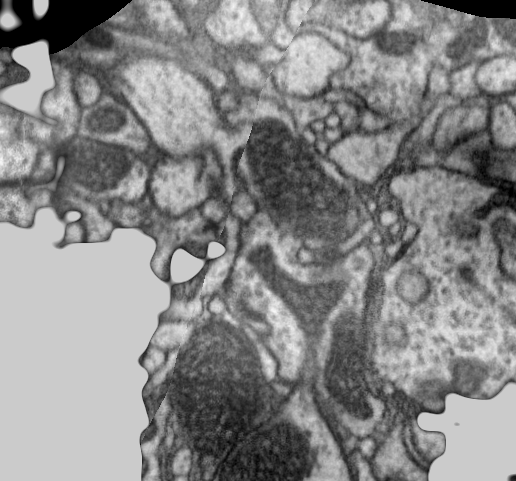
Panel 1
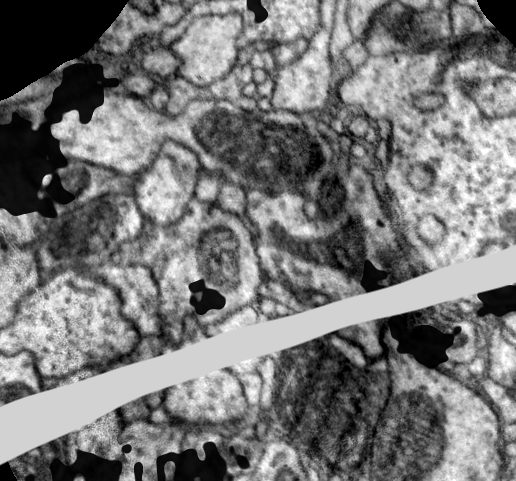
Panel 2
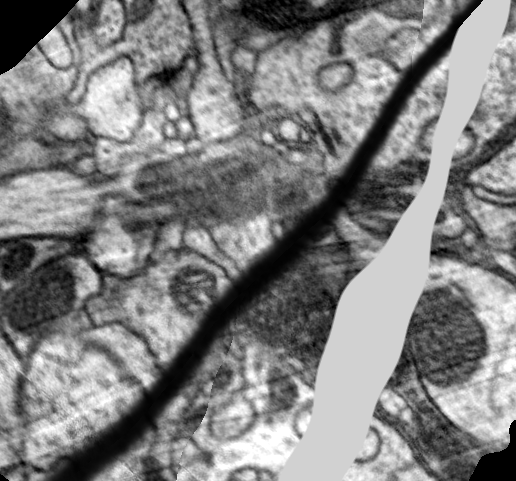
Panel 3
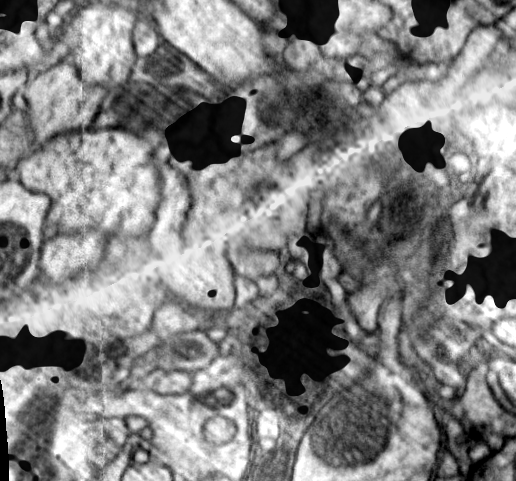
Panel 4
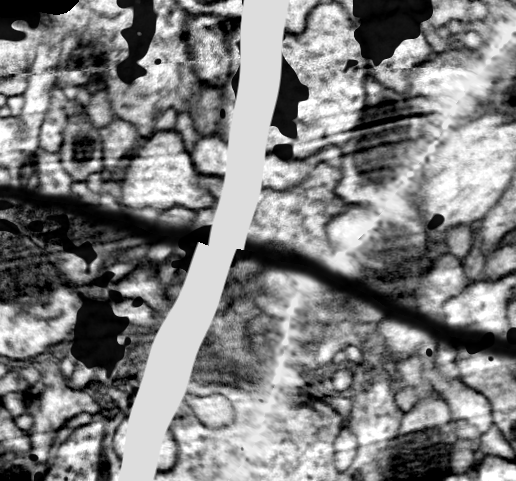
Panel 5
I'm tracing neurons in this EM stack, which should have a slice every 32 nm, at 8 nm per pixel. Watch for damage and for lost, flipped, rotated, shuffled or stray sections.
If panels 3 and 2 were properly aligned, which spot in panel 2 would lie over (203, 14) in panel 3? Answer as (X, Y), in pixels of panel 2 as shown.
(333, 3)

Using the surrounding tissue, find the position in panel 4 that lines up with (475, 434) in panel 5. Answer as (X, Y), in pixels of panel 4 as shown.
(505, 42)

